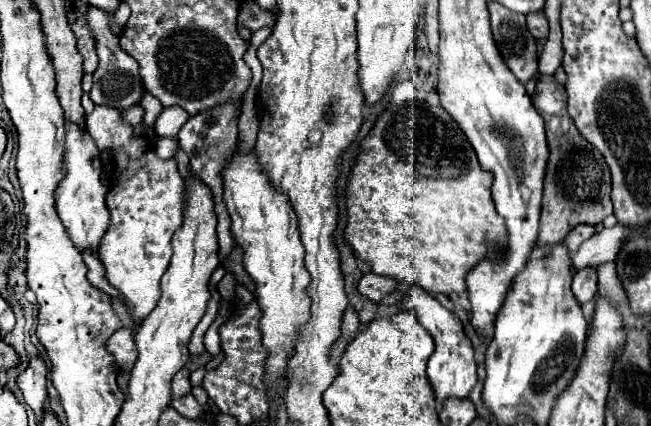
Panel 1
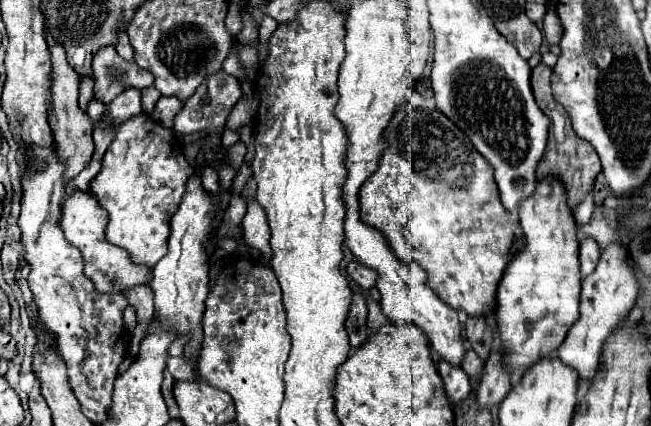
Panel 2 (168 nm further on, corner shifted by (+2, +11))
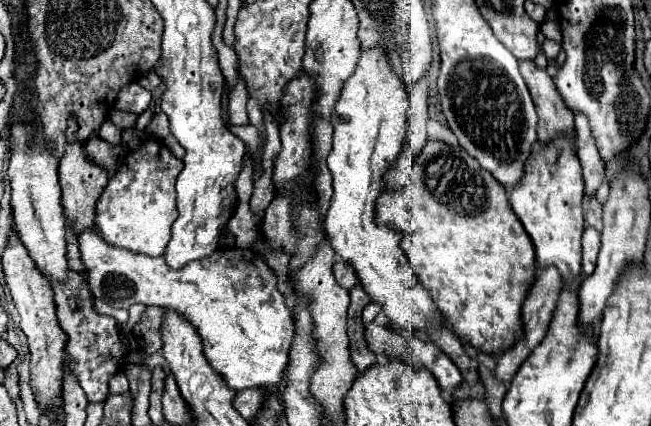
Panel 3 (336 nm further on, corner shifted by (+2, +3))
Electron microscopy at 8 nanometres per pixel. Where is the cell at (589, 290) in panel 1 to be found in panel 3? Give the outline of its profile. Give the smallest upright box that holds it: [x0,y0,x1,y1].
[583,227,599,275]

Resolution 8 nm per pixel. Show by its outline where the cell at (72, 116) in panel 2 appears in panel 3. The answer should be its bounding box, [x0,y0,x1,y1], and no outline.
[59,149,107,235]

